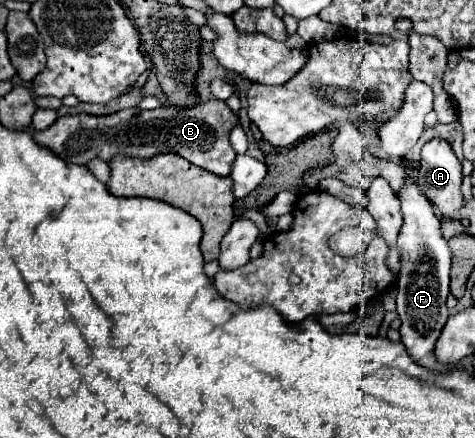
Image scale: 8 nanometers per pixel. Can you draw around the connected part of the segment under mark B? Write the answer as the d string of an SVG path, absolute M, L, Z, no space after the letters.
M206 99L194 107L166 105L152 111L138 111L132 107L112 115L62 115L48 129L34 131L34 139L64 161L76 165L86 165L96 157L102 161L112 161L116 155L150 159L158 153L170 151L210 173L230 175L236 157L236 151L230 145L230 131L236 123L238 117L224 101Z

